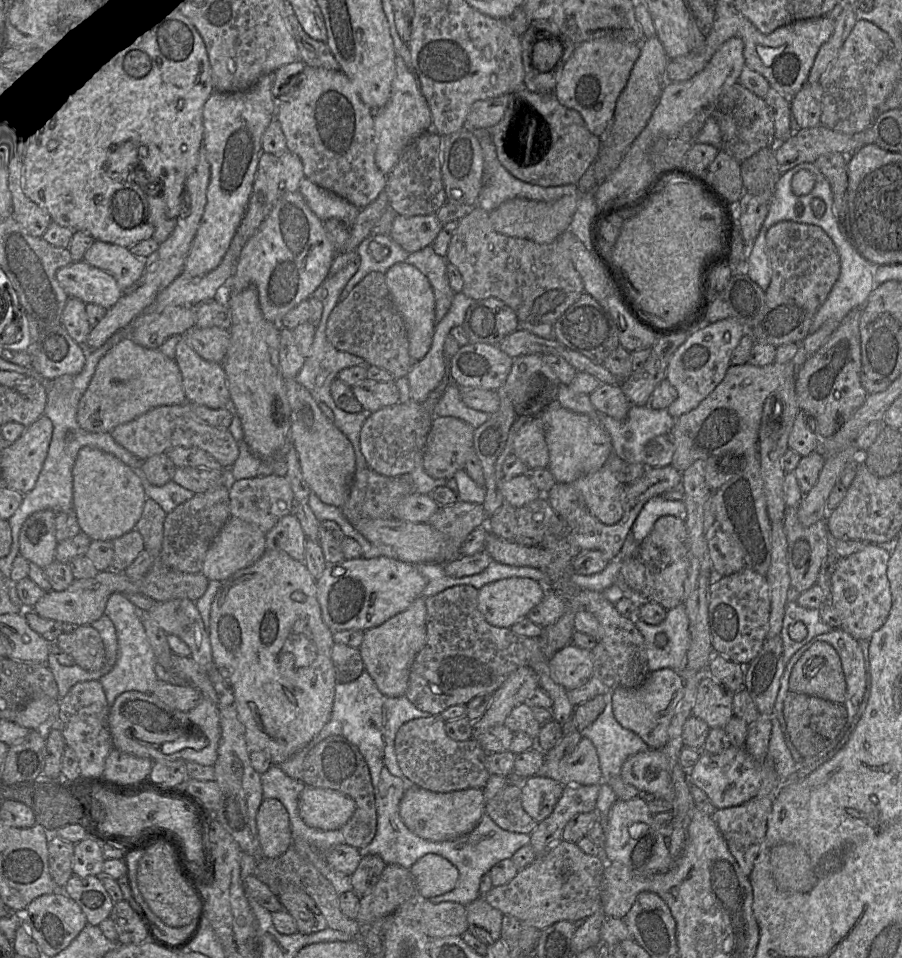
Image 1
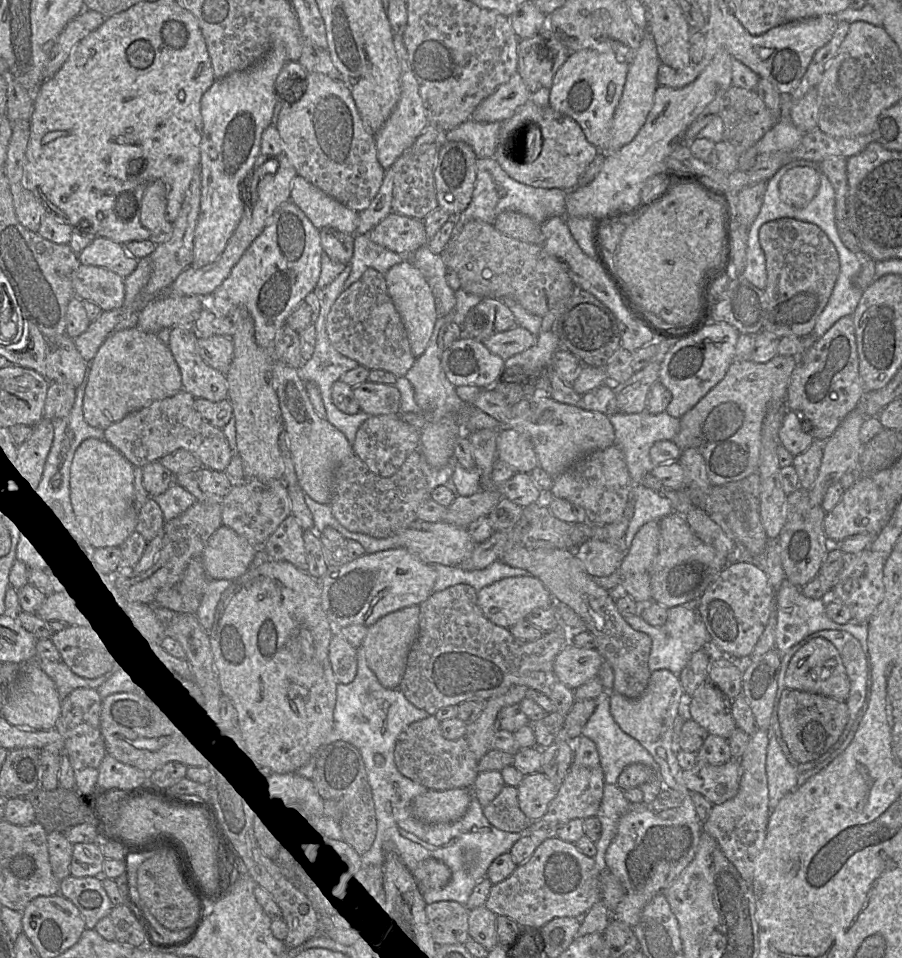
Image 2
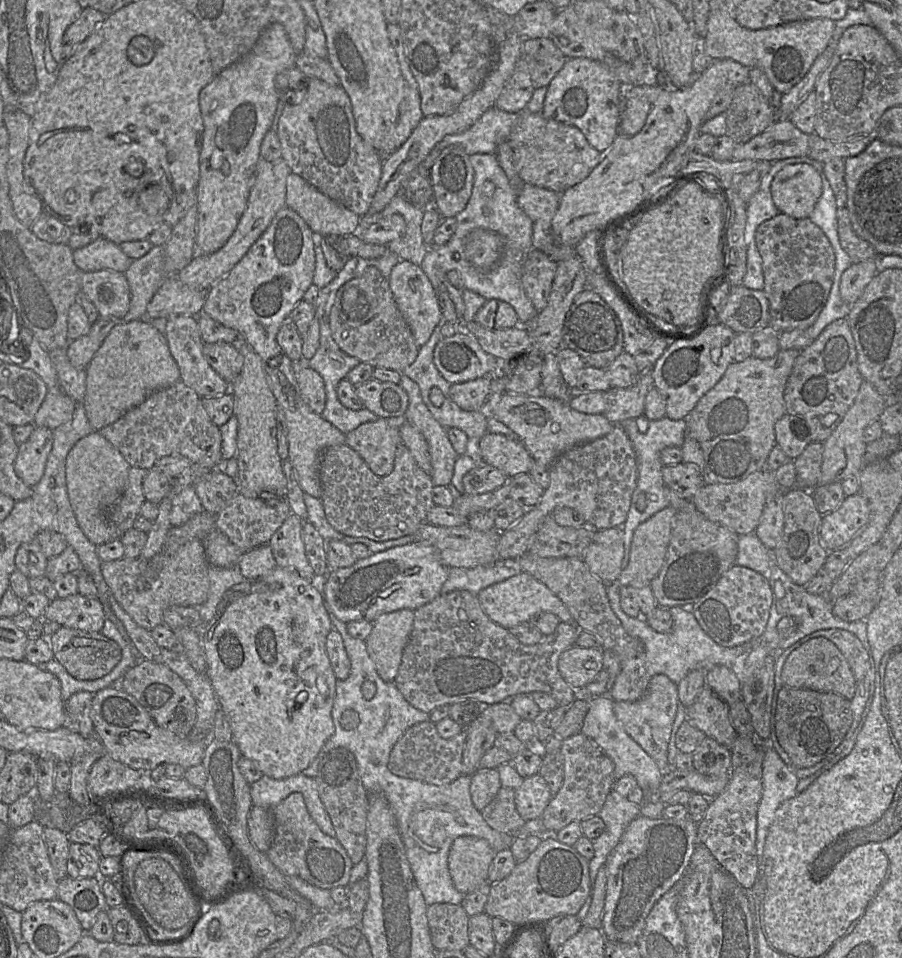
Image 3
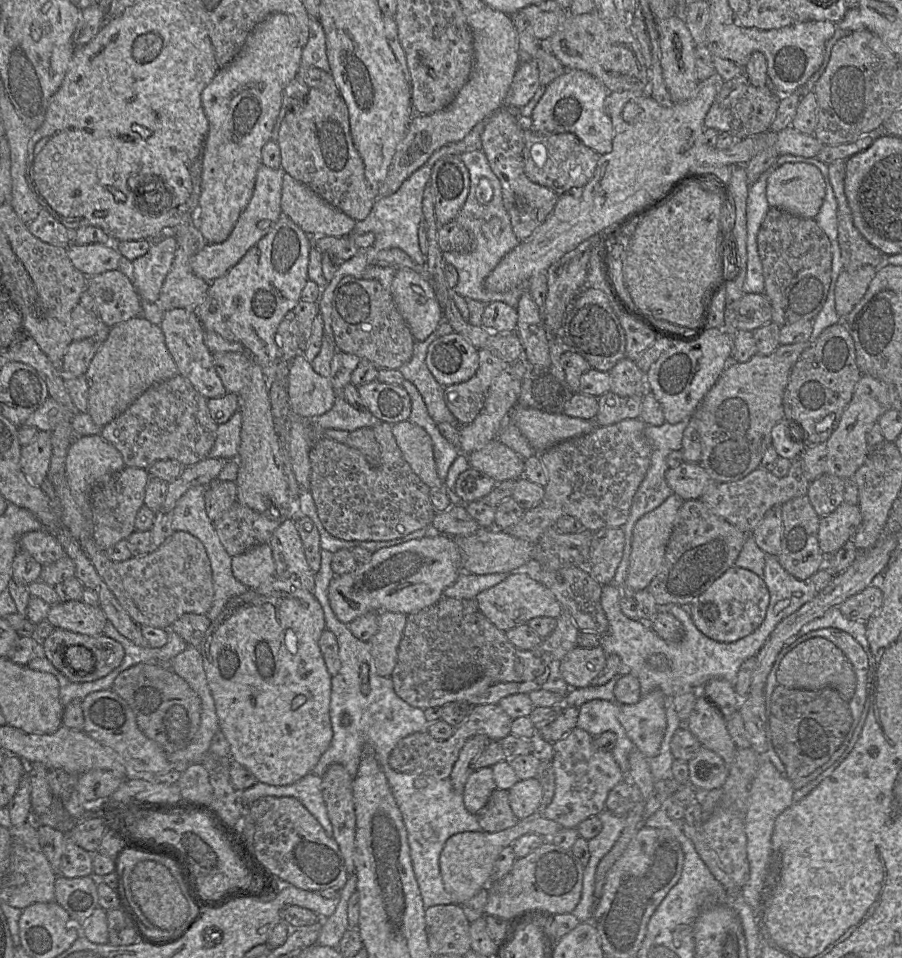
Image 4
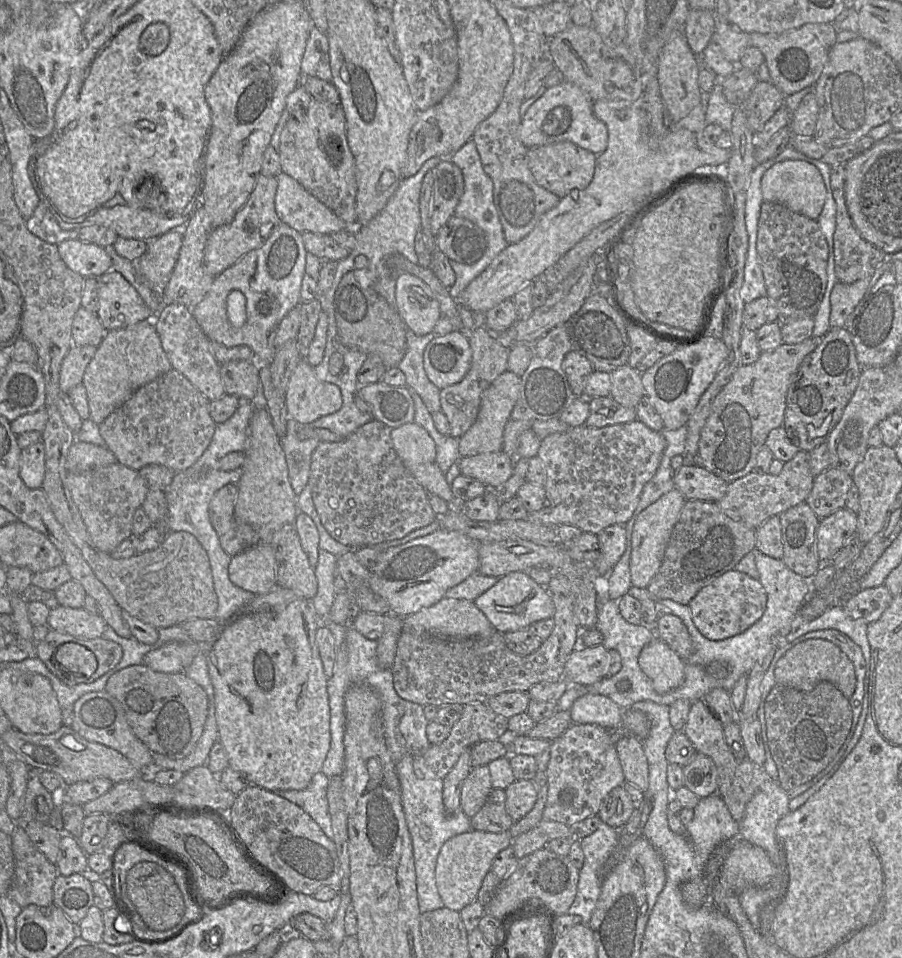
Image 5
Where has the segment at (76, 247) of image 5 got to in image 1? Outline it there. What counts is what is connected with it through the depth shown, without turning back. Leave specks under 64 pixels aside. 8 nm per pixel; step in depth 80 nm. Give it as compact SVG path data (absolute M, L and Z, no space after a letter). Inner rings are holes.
M94 240L82 260L112 275L123 294L138 283L145 268L144 260L127 247L100 240Z

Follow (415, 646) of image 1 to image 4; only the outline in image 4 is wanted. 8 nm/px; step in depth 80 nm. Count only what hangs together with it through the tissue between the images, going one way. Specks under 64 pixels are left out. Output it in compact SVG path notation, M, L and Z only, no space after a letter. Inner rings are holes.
M378 613L378 630L370 639L370 651L380 676L391 677L406 621L407 615L404 613Z

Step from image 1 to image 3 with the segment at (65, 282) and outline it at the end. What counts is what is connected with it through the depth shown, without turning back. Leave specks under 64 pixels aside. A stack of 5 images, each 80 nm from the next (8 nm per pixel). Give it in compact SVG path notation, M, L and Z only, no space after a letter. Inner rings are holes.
M103 269L83 272L81 293L95 305L99 317L122 321L130 305L130 289L124 273Z

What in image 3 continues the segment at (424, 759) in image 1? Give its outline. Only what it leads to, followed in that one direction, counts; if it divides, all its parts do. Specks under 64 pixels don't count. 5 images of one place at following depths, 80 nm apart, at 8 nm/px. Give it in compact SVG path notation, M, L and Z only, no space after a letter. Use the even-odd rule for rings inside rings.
M417 723L406 730L394 745L388 762L390 771L400 777L420 780L434 785L451 783L462 775L462 753L466 741L466 727L456 736L442 738L435 723Z

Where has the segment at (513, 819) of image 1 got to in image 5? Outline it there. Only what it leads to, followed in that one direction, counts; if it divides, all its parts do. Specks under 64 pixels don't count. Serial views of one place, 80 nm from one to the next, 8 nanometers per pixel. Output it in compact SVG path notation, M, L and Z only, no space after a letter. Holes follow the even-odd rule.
M492 789L483 807L471 818L471 830L491 833L508 831L513 819L505 810L505 790Z

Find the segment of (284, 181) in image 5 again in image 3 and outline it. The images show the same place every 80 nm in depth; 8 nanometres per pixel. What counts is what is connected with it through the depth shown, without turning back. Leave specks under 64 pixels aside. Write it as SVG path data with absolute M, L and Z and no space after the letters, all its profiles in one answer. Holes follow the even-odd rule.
M290 173L286 179L285 206L295 211L317 238L329 235L357 235L358 233L360 217L357 214L331 200L303 178L293 173Z

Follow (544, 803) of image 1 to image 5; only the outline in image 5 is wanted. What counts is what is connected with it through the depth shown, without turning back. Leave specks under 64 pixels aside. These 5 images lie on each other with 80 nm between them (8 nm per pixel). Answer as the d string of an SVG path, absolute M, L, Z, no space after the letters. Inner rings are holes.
M515 780L505 789L505 795L505 810L514 822L525 817L537 799L533 780Z

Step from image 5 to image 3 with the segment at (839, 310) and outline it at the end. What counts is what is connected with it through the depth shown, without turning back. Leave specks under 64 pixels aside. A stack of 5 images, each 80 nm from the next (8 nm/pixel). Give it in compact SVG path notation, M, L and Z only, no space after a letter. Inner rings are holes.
M876 260L851 264L841 276L841 298L849 305L853 305L862 296L866 286L877 272Z

